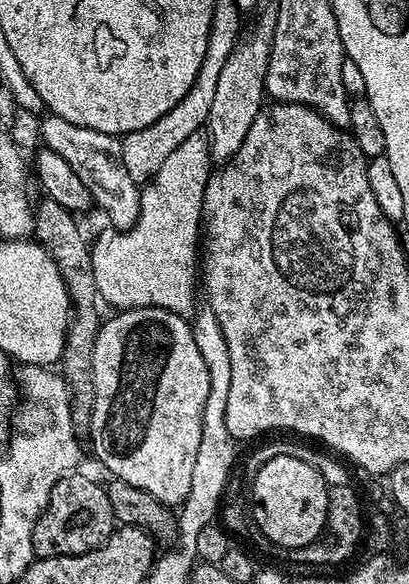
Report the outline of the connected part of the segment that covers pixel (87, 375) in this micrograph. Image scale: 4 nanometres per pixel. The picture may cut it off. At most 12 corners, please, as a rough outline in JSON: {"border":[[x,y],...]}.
{"border":[[45,197],[37,242],[56,261],[72,314],[60,360],[74,423],[96,401],[98,295],[91,244],[75,212]]}

